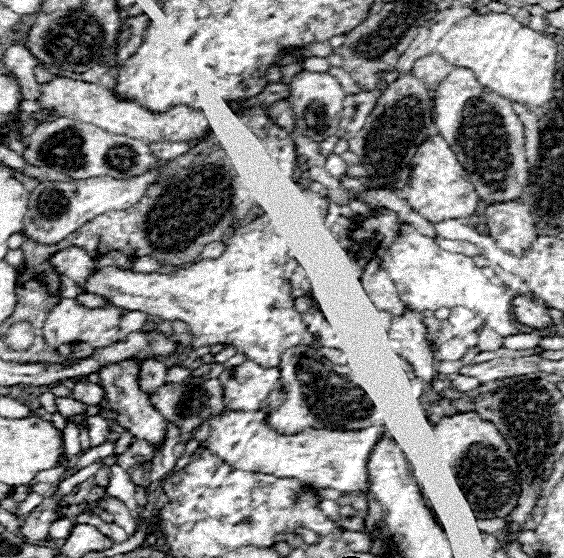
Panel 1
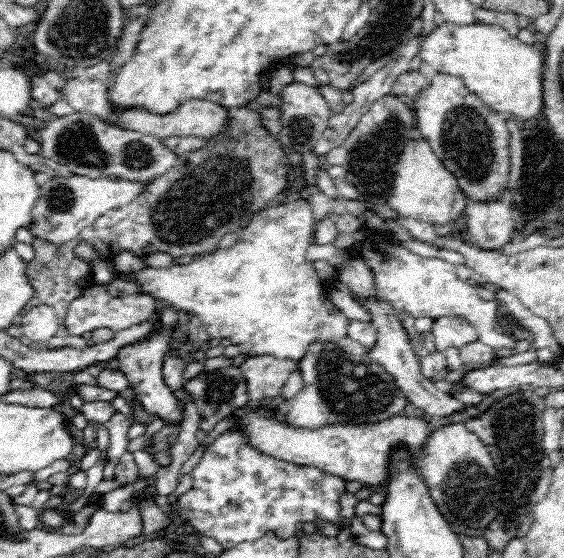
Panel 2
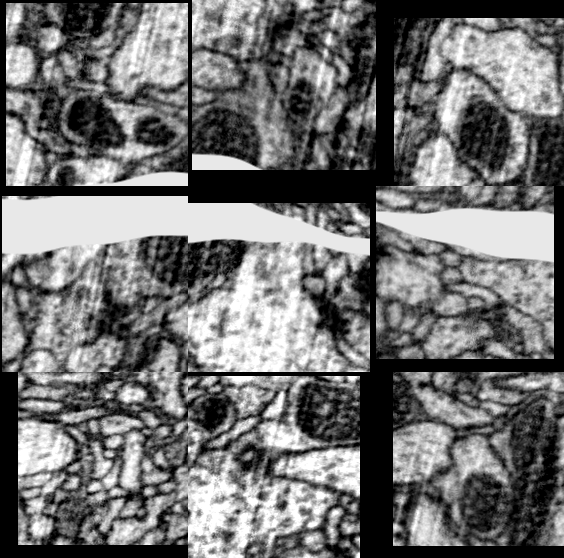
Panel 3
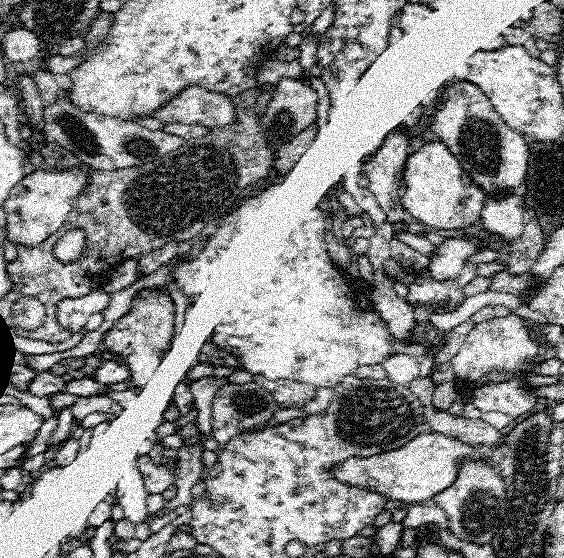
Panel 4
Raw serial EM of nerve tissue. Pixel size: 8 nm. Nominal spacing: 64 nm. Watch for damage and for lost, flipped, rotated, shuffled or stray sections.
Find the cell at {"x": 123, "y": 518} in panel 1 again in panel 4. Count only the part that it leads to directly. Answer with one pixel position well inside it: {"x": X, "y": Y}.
{"x": 182, "y": 540}

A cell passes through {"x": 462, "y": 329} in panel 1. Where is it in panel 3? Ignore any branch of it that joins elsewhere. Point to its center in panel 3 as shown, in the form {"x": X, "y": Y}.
{"x": 450, "y": 337}

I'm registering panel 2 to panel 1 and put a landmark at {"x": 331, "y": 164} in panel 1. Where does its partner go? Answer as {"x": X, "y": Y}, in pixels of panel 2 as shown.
{"x": 315, "y": 173}

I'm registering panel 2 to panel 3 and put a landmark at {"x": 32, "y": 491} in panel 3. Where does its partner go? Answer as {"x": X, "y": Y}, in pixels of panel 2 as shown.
{"x": 15, "y": 487}

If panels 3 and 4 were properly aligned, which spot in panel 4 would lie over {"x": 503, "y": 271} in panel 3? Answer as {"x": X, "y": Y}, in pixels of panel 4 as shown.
{"x": 530, "y": 279}

